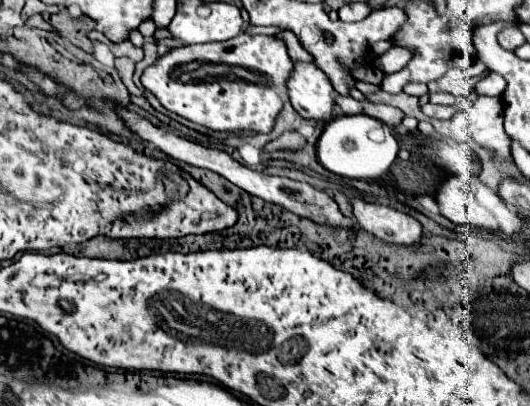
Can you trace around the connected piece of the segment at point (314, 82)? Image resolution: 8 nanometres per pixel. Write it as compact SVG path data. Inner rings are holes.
M294 63L290 75L290 103L304 117L318 123L336 119L336 91L314 63Z

